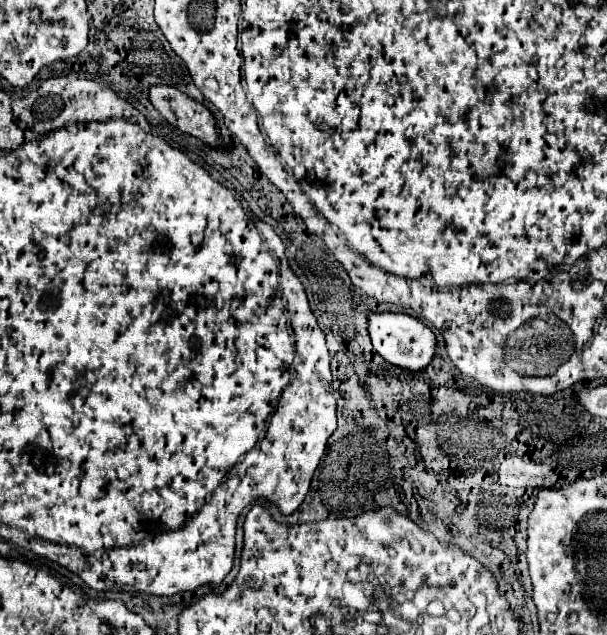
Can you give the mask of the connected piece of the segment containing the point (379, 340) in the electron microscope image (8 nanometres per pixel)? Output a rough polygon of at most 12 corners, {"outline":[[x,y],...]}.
{"outline":[[370,314],[374,350],[418,372],[436,336],[408,314]]}

